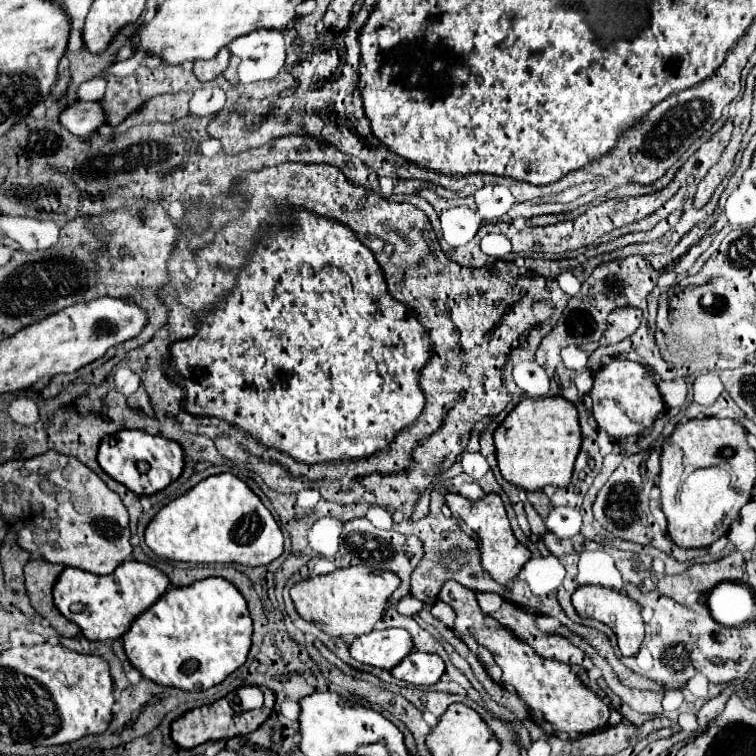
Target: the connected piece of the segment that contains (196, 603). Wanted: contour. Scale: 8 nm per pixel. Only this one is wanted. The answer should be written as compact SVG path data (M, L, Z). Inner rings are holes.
M208 577L188 587L166 591L150 609L136 617L130 629L122 635L130 663L150 681L184 691L210 689L222 683L230 673L244 665L250 651L252 619L242 593L222 577Z

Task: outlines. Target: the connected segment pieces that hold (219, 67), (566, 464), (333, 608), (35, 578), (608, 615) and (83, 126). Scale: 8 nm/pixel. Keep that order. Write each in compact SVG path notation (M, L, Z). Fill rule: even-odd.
M224 47L224 49L220 49L220 53L214 59L196 61L194 63L194 75L200 81L212 81L212 79L216 79L218 75L222 75L226 71L228 61L230 61L230 51Z
M562 395L544 399L522 399L494 433L500 473L506 481L526 491L546 485L566 487L572 479L574 463L582 447L578 411Z
M346 567L334 573L310 577L296 583L290 589L290 597L302 619L314 623L324 633L344 639L354 639L374 631L374 625L382 619L386 601L400 587L400 577L390 571L370 567Z
M32 559L24 567L26 573L26 589L32 601L32 607L50 621L50 625L62 635L62 637L76 637L80 633L78 625L68 621L54 605L52 589L56 585L56 579L60 577L60 571L64 571L64 565L52 565L44 559Z
M584 585L584 587L578 587L572 595L572 605L574 609L578 611L580 617L584 619L596 619L596 621L602 621L606 623L618 637L618 647L622 651L624 657L628 655L636 655L640 651L640 645L646 637L646 631L644 631L644 621L642 621L642 615L640 615L640 605L636 605L636 601L632 601L628 595L616 591L616 589L610 589L610 587L598 587L598 585Z
M76 101L60 115L60 123L74 135L88 137L98 131L98 127L106 125L106 111L100 103L84 103Z

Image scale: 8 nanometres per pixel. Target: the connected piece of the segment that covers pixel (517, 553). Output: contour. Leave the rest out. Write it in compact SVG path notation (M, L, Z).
M448 493L446 495L446 505L450 507L450 511L452 511L454 519L458 521L460 529L480 543L482 565L494 577L494 581L500 583L500 585L508 585L510 581L514 581L516 573L520 573L520 565L524 565L524 561L528 561L528 557L532 557L532 553L524 545L520 545L518 539L514 537L514 531L510 527L508 517L506 517L506 509L504 509L504 503L502 503L500 495L488 493L484 499L470 501L462 495Z

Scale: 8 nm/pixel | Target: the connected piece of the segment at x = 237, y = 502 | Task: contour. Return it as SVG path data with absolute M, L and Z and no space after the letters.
M220 473L200 481L186 495L162 507L146 527L146 545L160 557L190 563L270 565L284 553L282 531L260 497L236 475Z

